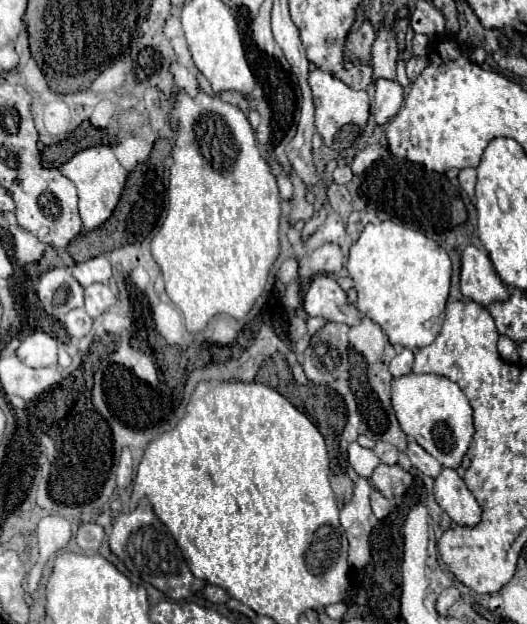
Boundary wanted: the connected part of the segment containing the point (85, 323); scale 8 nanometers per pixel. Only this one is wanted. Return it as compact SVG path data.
M77 308L77 310L71 310L65 320L63 320L67 332L75 338L83 338L91 332L91 326L93 326L93 320L89 318L89 314L83 310L83 308Z

